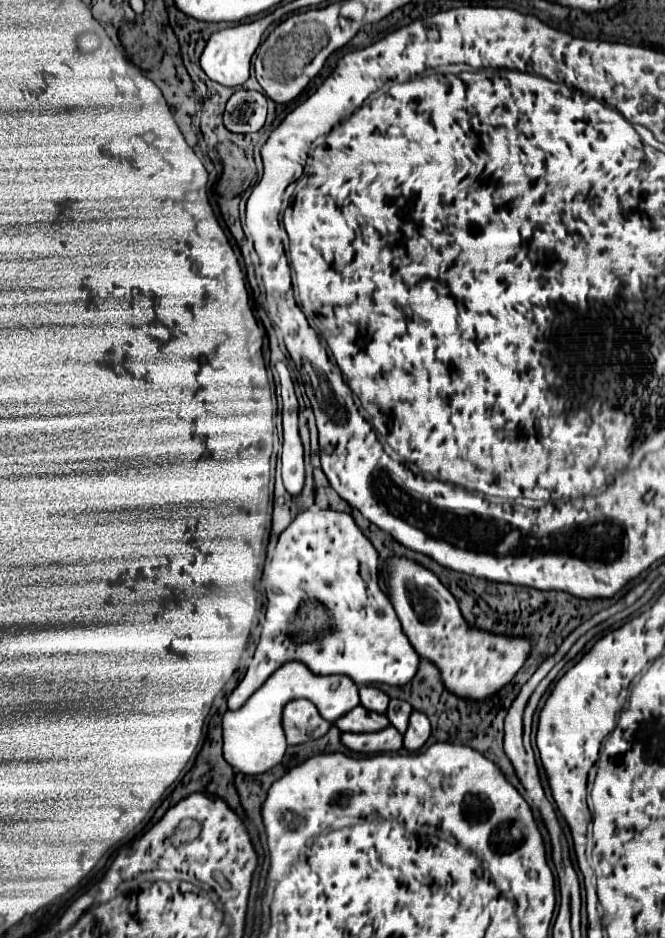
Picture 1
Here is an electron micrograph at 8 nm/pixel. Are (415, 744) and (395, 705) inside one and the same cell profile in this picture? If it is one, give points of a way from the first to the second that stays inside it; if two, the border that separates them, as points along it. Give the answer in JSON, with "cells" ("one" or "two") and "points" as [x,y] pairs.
{"cells":"two","points":[[404,735],[407,731],[409,720],[414,709]]}

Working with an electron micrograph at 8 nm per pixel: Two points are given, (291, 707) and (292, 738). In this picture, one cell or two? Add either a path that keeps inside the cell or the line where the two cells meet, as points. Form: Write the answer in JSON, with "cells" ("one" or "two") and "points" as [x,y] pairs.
{"cells":"one","points":[[287,723]]}

